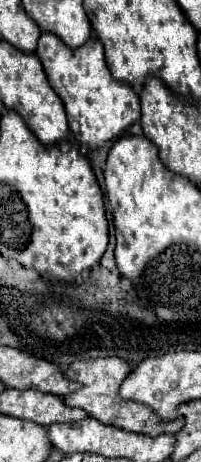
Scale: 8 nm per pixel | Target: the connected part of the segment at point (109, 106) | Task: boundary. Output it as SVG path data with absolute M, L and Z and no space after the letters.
M43 33L39 37L37 57L43 63L49 85L55 89L65 105L71 135L81 145L89 149L99 149L107 141L123 137L127 129L141 117L137 93L131 85L119 83L111 77L103 57L103 45L97 37L91 37L85 45L77 49L69 49L53 33Z

